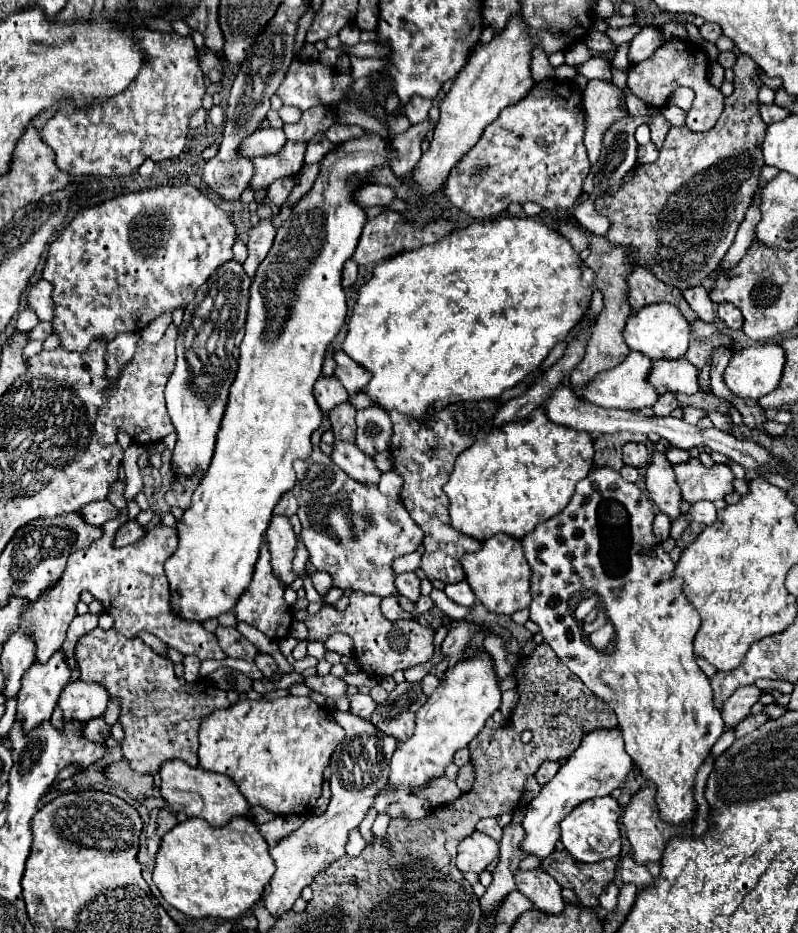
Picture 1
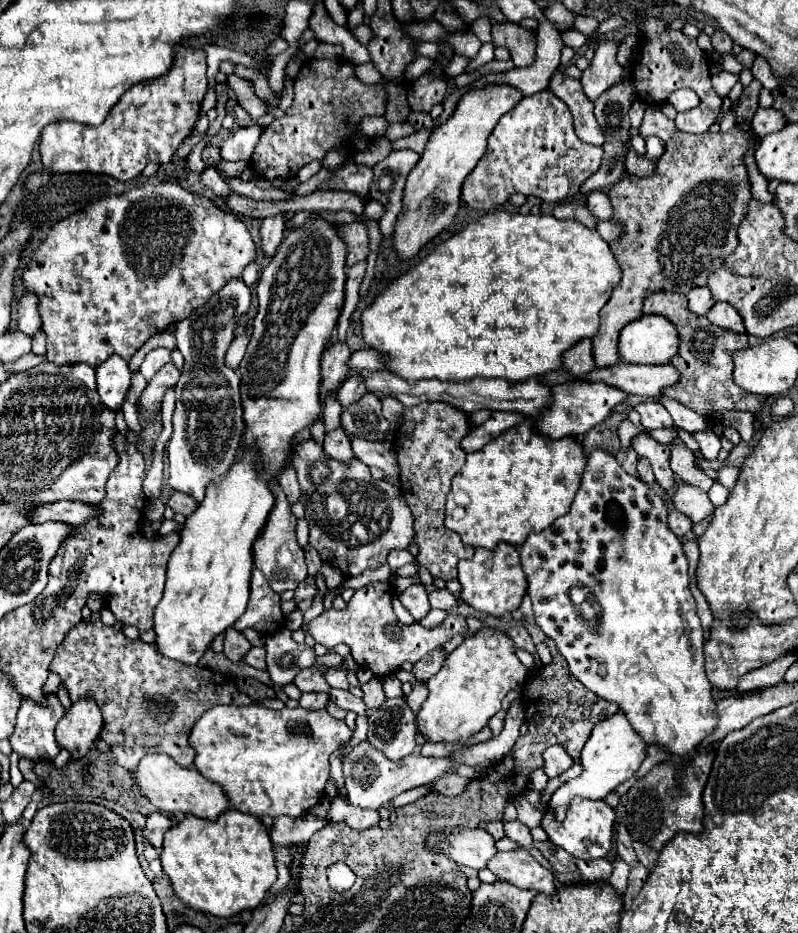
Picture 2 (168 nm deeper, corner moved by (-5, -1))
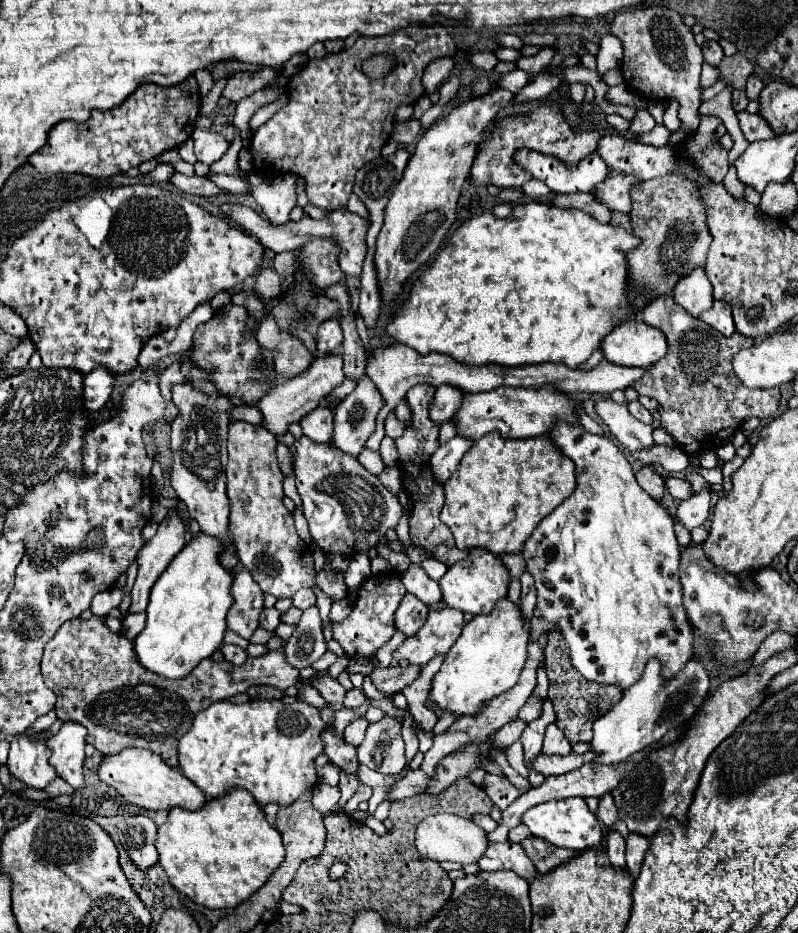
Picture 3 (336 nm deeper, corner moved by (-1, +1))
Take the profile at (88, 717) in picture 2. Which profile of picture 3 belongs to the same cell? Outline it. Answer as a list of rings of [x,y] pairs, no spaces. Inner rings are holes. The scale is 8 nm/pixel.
[[[63,722],[61,730],[49,738],[47,746],[53,750],[49,758],[65,782],[73,788],[83,786],[83,760],[85,760],[85,730],[77,722]]]

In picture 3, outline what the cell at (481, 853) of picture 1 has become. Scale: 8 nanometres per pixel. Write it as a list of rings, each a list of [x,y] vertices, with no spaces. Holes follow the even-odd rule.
[[[437,814],[437,816],[427,816],[415,832],[415,846],[417,850],[435,862],[457,862],[457,864],[475,864],[487,850],[487,834],[473,822],[461,816],[453,814]]]

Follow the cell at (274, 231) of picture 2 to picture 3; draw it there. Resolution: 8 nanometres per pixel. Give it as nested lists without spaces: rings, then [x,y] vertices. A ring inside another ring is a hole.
[[[257,172],[249,176],[249,182],[253,186],[253,198],[261,206],[263,216],[271,224],[283,224],[289,222],[289,212],[297,204],[295,198],[295,174],[277,176],[271,184],[265,184]]]

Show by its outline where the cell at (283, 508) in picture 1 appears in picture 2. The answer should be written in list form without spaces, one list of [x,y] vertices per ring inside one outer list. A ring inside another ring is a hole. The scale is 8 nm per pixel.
[[[289,464],[287,468],[283,468],[283,472],[279,474],[279,484],[281,484],[281,488],[285,490],[285,494],[287,494],[287,498],[289,498],[291,504],[299,500],[299,496],[301,496],[301,492],[299,492],[299,482],[297,482],[295,468],[293,468],[291,464]]]

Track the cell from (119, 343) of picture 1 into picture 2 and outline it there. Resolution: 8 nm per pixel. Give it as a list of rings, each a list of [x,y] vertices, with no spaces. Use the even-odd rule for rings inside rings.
[[[111,356],[97,368],[97,394],[107,408],[117,410],[123,404],[129,386],[131,372],[121,356]]]

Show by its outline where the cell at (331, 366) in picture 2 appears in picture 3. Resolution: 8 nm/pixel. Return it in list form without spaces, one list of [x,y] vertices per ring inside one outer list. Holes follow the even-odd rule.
[[[327,320],[319,326],[319,334],[317,334],[317,350],[319,356],[327,356],[331,352],[335,352],[343,342],[343,332],[337,320]]]

